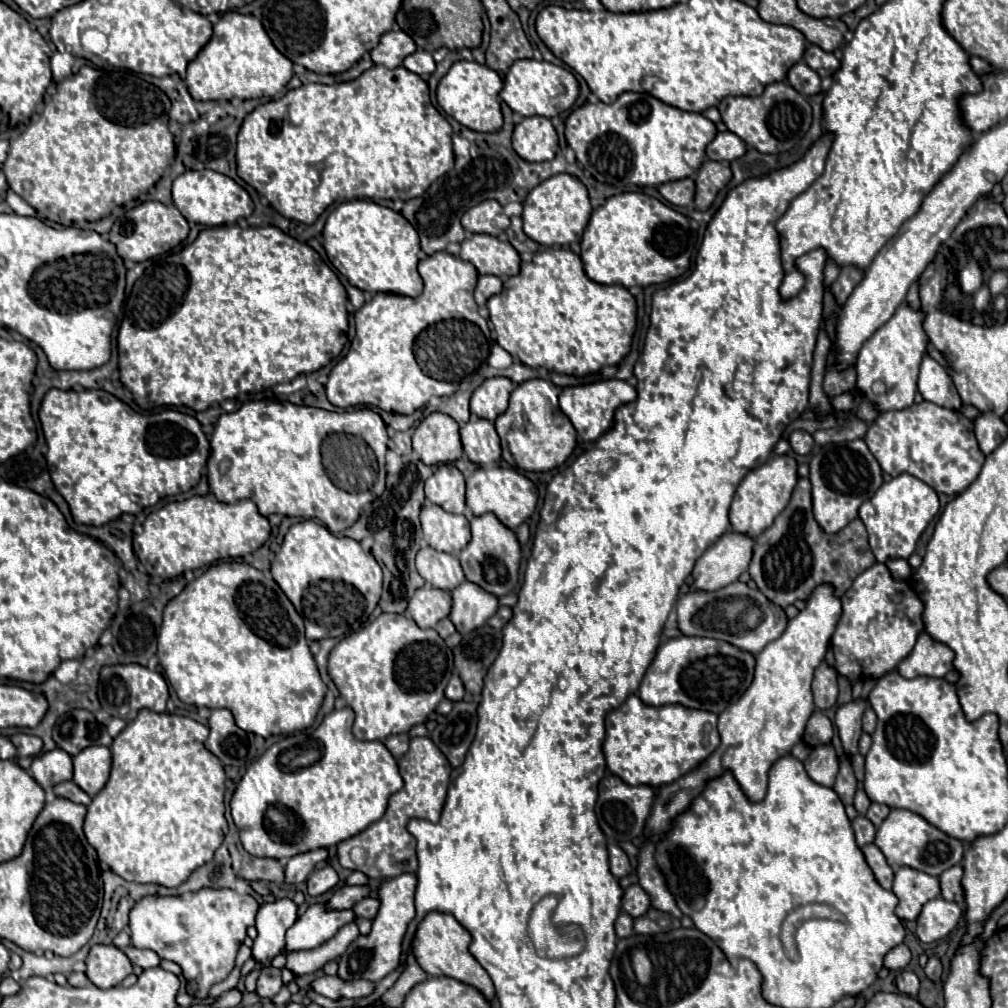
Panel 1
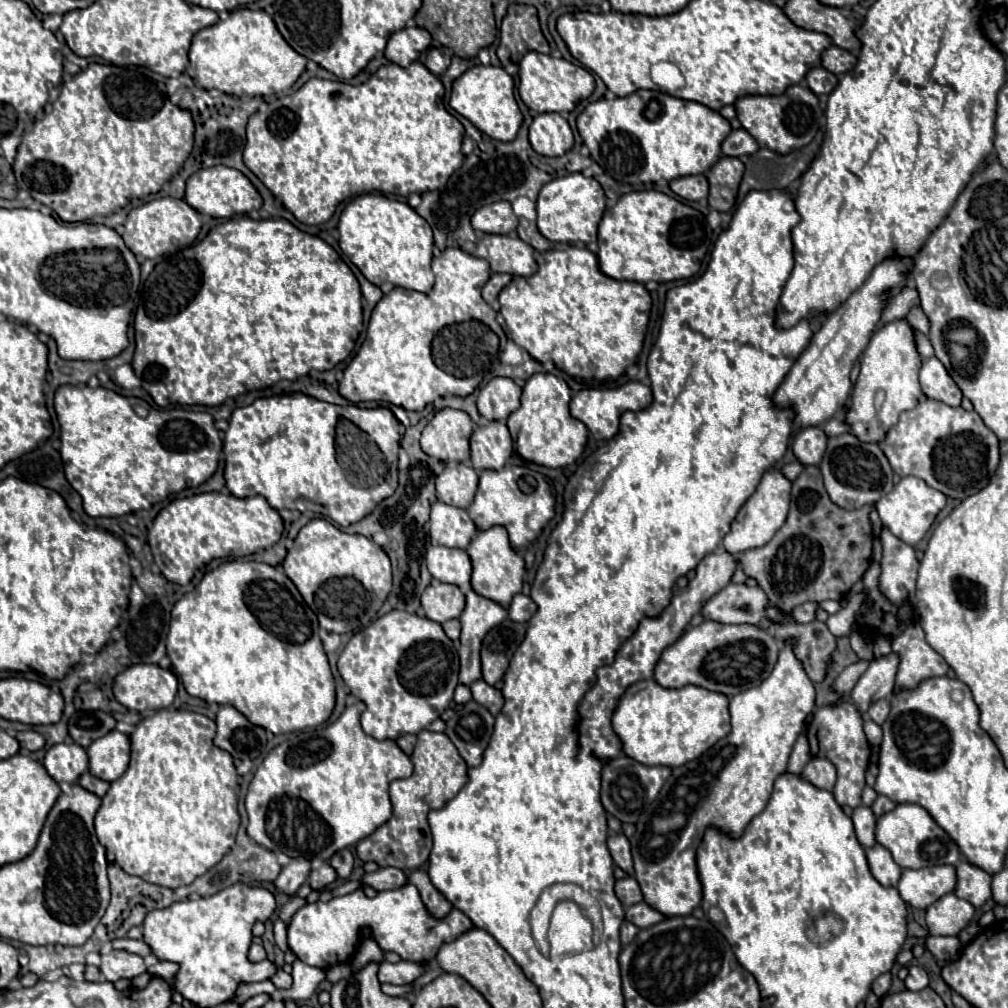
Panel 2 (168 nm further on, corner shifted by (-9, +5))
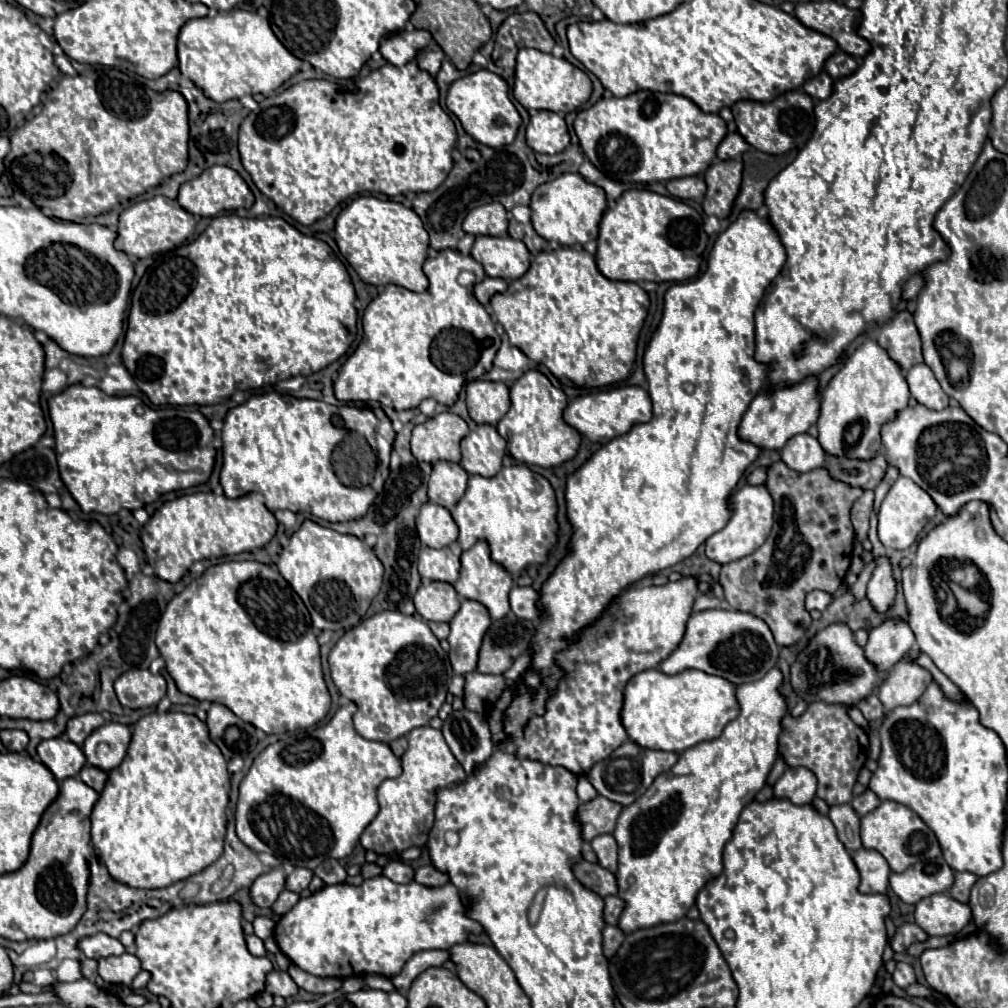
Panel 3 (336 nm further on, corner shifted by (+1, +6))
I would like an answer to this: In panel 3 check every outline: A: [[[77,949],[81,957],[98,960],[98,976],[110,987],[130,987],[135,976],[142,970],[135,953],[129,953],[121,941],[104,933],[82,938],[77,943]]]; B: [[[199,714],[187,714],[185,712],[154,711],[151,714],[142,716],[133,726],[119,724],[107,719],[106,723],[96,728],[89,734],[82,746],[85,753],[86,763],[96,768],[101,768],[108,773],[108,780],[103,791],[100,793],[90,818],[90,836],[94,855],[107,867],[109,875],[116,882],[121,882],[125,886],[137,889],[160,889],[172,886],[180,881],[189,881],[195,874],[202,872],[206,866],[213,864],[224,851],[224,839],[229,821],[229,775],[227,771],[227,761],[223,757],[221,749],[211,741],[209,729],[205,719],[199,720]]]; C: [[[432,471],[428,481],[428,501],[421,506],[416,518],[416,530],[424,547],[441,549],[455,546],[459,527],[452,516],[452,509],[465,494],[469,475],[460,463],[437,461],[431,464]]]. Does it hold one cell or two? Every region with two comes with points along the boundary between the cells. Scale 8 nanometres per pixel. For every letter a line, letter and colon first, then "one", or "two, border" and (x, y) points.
A: two, border (125, 951), (118, 955), (106, 955), (97, 959)
B: two, border (131, 727), (131, 739), (124, 757), (117, 767), (107, 772)
C: two, border (427, 501), (442, 505), (450, 512)

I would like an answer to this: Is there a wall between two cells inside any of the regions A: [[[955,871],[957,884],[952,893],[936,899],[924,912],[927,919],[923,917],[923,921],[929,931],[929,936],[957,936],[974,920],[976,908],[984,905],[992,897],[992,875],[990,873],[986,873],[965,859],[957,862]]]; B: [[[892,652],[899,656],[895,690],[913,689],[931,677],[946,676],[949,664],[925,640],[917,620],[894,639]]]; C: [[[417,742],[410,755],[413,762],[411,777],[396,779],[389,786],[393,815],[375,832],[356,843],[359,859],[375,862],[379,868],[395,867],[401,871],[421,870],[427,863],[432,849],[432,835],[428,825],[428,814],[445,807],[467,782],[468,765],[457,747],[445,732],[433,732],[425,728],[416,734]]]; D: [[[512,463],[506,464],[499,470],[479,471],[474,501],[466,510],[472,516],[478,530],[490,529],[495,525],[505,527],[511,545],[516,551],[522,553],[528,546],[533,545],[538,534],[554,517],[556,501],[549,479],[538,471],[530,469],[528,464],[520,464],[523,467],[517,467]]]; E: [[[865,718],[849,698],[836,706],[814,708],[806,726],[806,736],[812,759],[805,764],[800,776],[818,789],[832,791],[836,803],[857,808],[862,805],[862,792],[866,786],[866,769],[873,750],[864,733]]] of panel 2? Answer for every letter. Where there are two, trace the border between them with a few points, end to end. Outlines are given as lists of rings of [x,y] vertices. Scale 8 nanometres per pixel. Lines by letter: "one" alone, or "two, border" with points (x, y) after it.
A: two, border (952, 893), (954, 892), (959, 897), (964, 898), (975, 908)
B: one
C: one
D: one
E: two, border (812, 757), (823, 756), (834, 766), (836, 778), (832, 790)

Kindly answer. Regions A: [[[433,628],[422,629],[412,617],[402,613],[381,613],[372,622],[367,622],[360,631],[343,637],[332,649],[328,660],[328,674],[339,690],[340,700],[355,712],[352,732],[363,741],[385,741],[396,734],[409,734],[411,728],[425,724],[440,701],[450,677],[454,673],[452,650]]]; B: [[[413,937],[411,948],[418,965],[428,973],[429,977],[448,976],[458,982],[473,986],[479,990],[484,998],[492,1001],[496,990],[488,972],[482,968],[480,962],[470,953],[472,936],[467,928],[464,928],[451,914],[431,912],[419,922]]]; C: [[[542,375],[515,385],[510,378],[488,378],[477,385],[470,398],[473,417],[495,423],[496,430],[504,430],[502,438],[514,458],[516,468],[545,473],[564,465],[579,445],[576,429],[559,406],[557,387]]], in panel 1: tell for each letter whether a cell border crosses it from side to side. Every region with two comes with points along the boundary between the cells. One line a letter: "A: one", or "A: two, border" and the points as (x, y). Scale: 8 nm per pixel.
A: one
B: one
C: two, border (515, 385), (510, 393), (507, 408), (495, 422)

